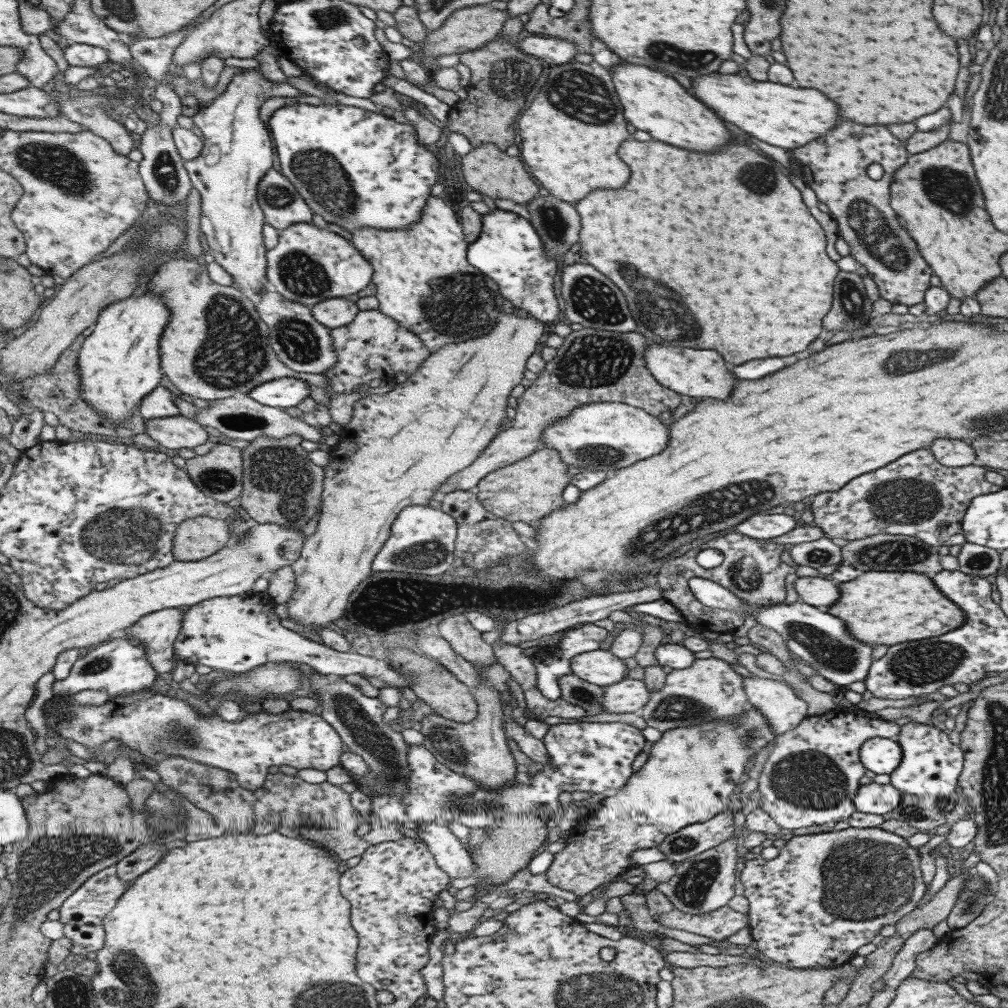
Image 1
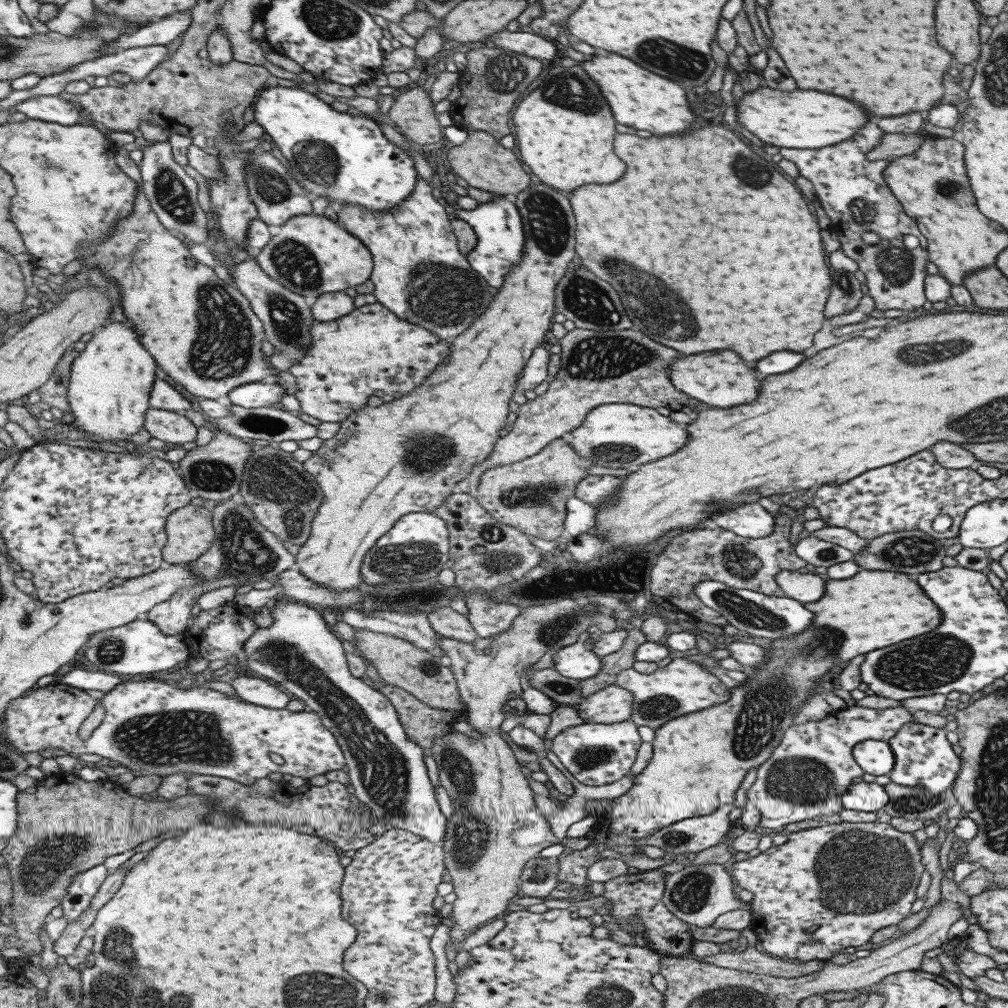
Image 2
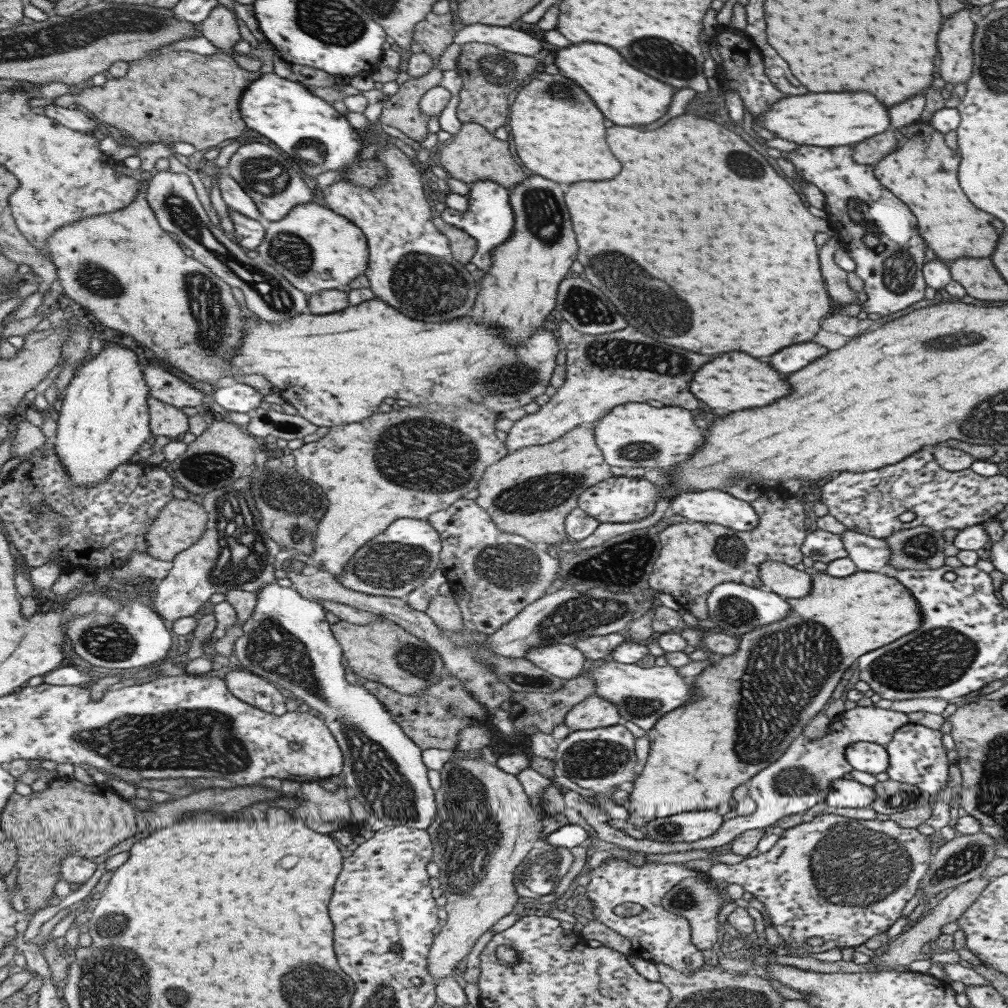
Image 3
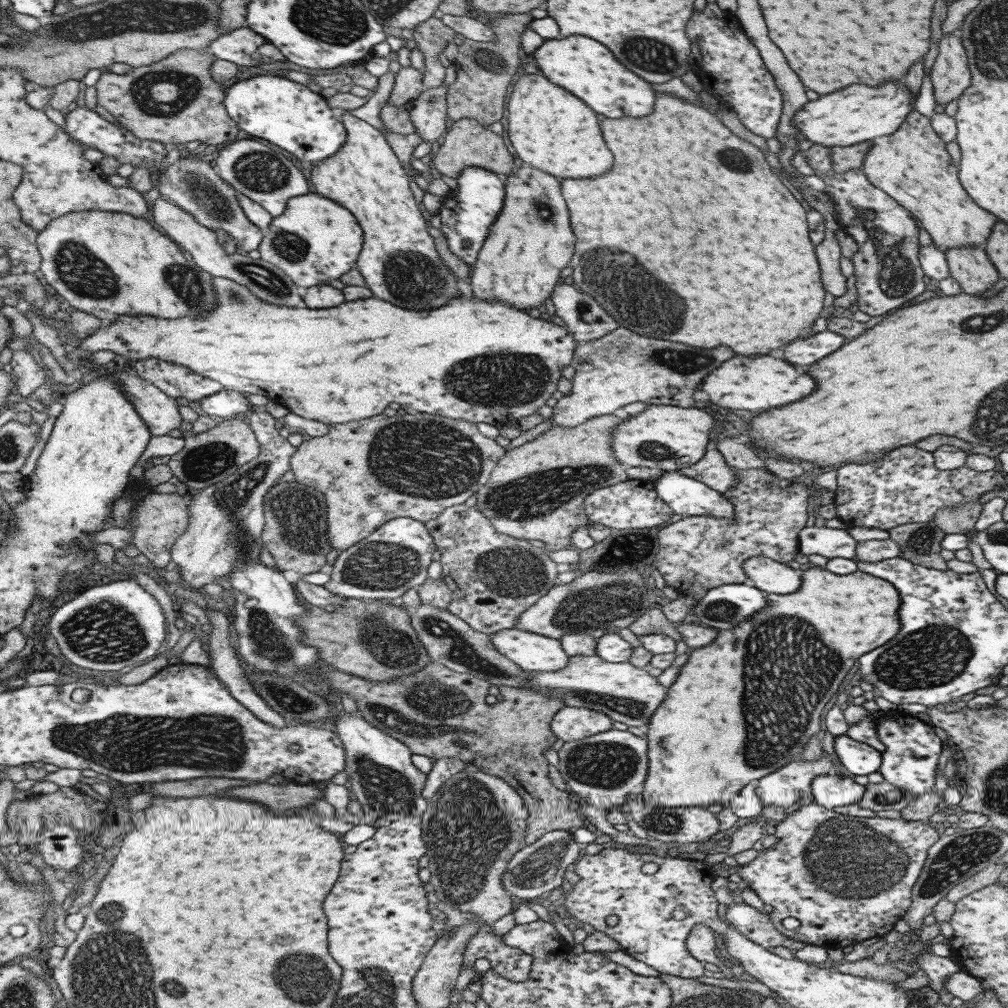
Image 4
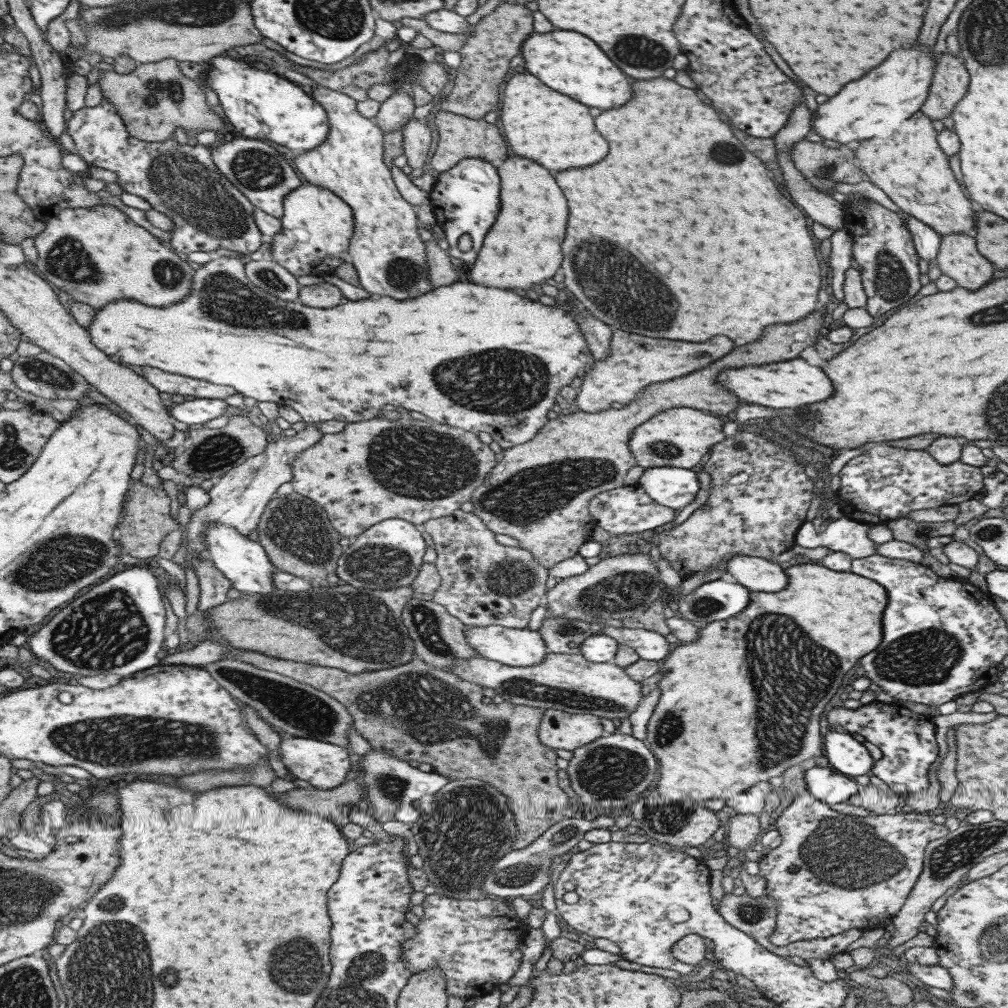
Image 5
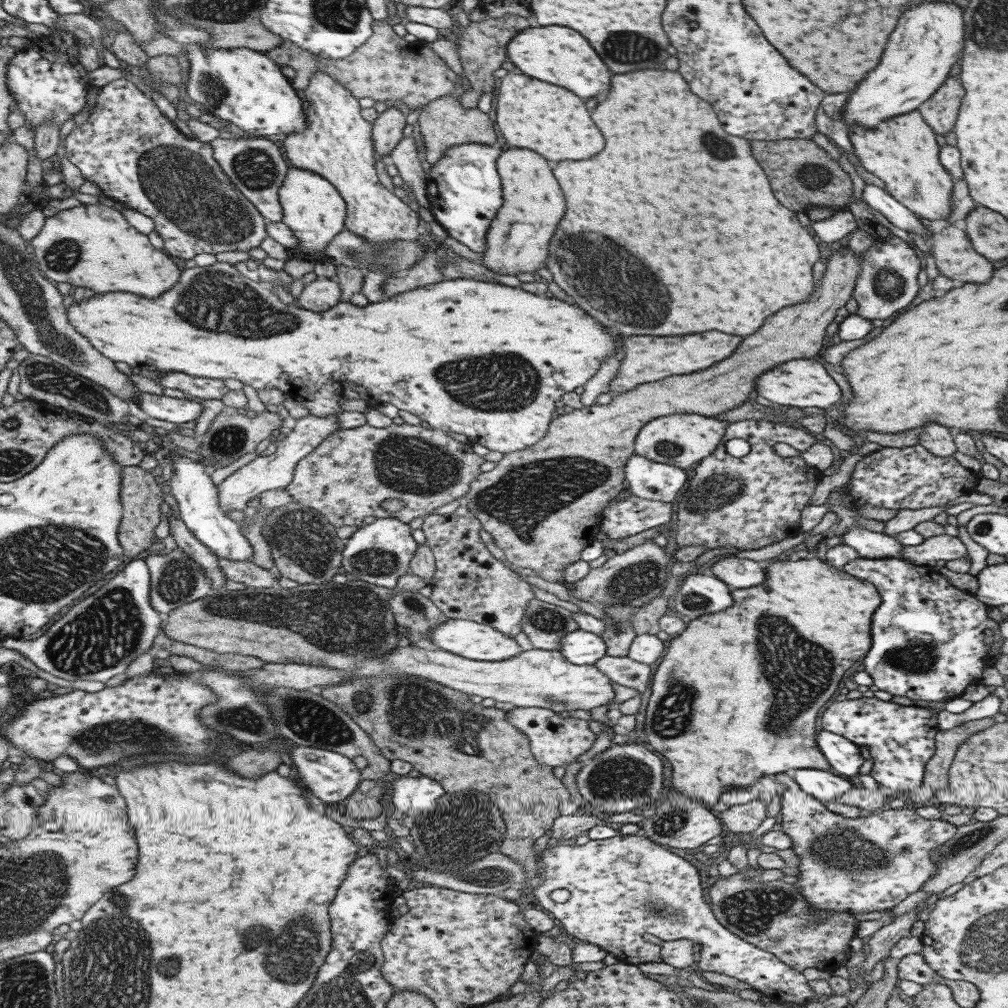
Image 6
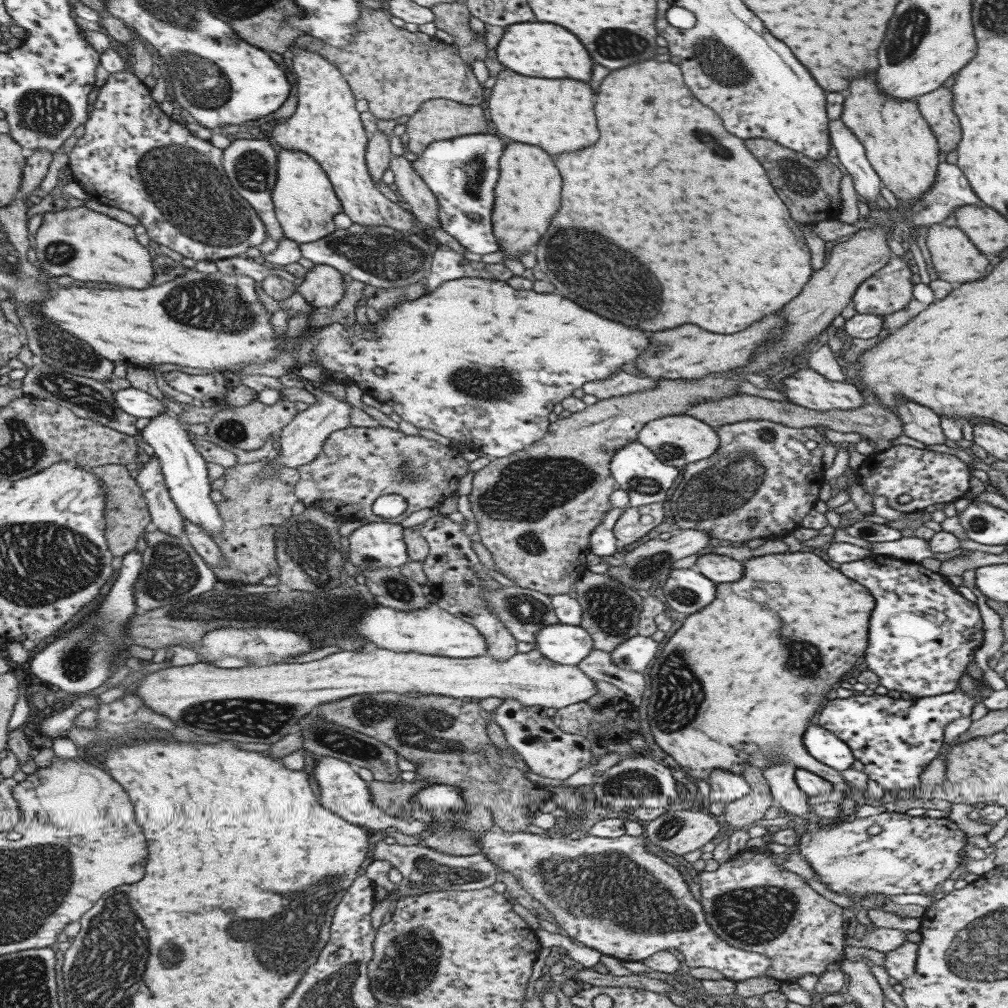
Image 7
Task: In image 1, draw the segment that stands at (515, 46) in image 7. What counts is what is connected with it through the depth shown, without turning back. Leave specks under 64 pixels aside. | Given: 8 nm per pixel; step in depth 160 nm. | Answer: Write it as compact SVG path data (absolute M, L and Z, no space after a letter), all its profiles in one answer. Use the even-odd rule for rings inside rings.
M615 64L611 82L621 102L625 122L651 134L651 138L697 152L715 152L729 144L729 132L725 130L723 122L699 100L689 96L673 78L639 64Z

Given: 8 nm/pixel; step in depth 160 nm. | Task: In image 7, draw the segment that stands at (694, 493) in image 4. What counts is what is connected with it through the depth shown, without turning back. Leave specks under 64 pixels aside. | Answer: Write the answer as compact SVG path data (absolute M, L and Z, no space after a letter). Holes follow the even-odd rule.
M636 440L619 447L608 462L610 475L618 484L618 488L624 490L629 497L626 508L647 505L651 503L664 504L665 492L677 478L677 468L663 464L655 455Z

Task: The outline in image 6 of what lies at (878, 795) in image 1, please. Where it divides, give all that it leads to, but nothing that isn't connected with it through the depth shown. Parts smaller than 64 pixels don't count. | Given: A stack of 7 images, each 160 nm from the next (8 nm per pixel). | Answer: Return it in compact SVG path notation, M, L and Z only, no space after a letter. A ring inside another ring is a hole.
M795 769L793 782L805 795L811 796L821 803L835 801L854 783L843 780L839 776L833 776L827 770L815 769Z

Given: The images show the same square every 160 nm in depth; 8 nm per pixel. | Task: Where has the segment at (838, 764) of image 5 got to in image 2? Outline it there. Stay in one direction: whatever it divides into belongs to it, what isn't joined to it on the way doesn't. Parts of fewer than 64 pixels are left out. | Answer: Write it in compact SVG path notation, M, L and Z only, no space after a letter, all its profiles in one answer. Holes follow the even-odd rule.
M866 740L852 749L853 761L863 773L873 776L888 775L895 762L886 741Z

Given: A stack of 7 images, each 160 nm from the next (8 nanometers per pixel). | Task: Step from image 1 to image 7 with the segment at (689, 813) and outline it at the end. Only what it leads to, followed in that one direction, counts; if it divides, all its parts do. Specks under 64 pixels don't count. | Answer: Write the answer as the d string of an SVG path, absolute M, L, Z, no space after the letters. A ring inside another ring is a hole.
M793 552L782 554L767 554L767 556L756 556L745 559L742 562L742 575L738 581L718 584L715 587L715 596L709 604L703 606L701 610L687 615L683 620L677 634L667 640L664 645L665 650L659 652L659 656L653 659L649 669L650 696L647 702L646 718L654 741L657 746L669 755L681 768L681 770L693 780L706 781L715 768L723 769L725 772L741 776L743 768L749 764L759 770L775 764L793 764L795 769L803 769L827 780L835 791L845 791L844 778L839 776L839 772L824 766L819 761L807 754L802 743L802 732L805 732L809 725L808 718L813 716L813 712L823 700L823 695L830 686L843 679L845 672L852 669L855 662L859 663L864 658L865 646L867 646L867 622L870 612L874 607L874 598L863 590L857 582L851 582L837 570L829 568L827 563L810 552Z

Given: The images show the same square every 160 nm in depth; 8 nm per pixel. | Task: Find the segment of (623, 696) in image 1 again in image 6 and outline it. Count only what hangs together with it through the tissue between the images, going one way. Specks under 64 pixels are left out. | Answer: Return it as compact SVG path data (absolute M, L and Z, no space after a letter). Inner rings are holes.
M511 707L506 711L506 721L527 737L533 759L549 769L576 762L578 756L591 748L598 734L606 730L603 723L591 719L588 710L555 713L545 708Z

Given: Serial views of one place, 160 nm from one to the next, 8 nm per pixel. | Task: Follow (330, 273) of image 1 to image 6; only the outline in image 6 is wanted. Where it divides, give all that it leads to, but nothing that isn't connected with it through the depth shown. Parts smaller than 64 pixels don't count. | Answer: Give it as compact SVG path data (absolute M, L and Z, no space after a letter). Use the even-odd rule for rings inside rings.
M295 167L287 169L276 193L282 208L280 221L300 242L298 248L291 249L291 254L295 254L295 258L324 262L325 245L344 228L346 208L340 194L331 186L330 182L327 182L327 179L321 178L310 170Z

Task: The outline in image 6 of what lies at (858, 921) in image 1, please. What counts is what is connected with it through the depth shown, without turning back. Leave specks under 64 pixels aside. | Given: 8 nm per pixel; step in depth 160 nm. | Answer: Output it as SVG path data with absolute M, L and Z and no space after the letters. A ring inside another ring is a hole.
M780 773L771 778L785 786L783 794L776 798L781 803L779 830L791 840L791 848L799 858L799 875L784 875L783 880L789 881L799 892L799 896L807 902L817 920L835 911L852 915L892 909L909 894L919 891L923 883L936 873L930 852L945 844L955 834L955 826L940 819L924 820L912 809L878 811L866 818L842 818L829 812L819 800L805 795L787 774Z

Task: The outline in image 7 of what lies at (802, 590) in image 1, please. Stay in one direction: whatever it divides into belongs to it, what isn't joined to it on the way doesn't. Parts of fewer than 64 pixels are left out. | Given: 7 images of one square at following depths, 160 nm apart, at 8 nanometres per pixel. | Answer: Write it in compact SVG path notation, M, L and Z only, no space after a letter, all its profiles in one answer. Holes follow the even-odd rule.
M703 554L696 558L694 569L713 584L735 582L741 578L742 563L725 555Z

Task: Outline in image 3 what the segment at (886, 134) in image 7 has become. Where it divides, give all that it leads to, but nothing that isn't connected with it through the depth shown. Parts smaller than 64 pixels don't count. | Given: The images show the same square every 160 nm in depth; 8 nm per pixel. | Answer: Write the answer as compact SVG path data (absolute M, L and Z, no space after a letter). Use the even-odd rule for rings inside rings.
M917 121L900 126L899 130L893 132L893 136L896 138L896 149L872 164L873 176L883 188L904 202L915 214L919 226L918 235L926 246L931 248L935 256L946 265L956 258L987 258L995 248L1003 224L991 214L985 214L975 206L971 206L971 202L967 202L967 198L963 196L957 184L958 178L955 176L960 154L947 147L943 143L943 135L925 122Z

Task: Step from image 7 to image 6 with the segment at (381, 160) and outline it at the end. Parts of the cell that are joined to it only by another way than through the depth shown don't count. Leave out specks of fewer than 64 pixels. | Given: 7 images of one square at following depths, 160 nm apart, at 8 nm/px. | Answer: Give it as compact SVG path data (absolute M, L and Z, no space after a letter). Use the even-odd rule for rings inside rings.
M391 104L371 123L374 158L388 156L402 139L401 130L406 125L405 115L399 107Z

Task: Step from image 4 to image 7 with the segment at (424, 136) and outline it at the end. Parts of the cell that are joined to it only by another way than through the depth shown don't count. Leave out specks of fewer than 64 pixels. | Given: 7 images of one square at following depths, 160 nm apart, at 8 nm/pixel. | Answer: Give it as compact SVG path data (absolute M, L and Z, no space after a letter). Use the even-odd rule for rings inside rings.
M404 155L393 157L388 168L394 174L396 192L403 198L403 206L414 216L414 220L437 228L438 204L435 195L425 183L411 170L411 157Z

